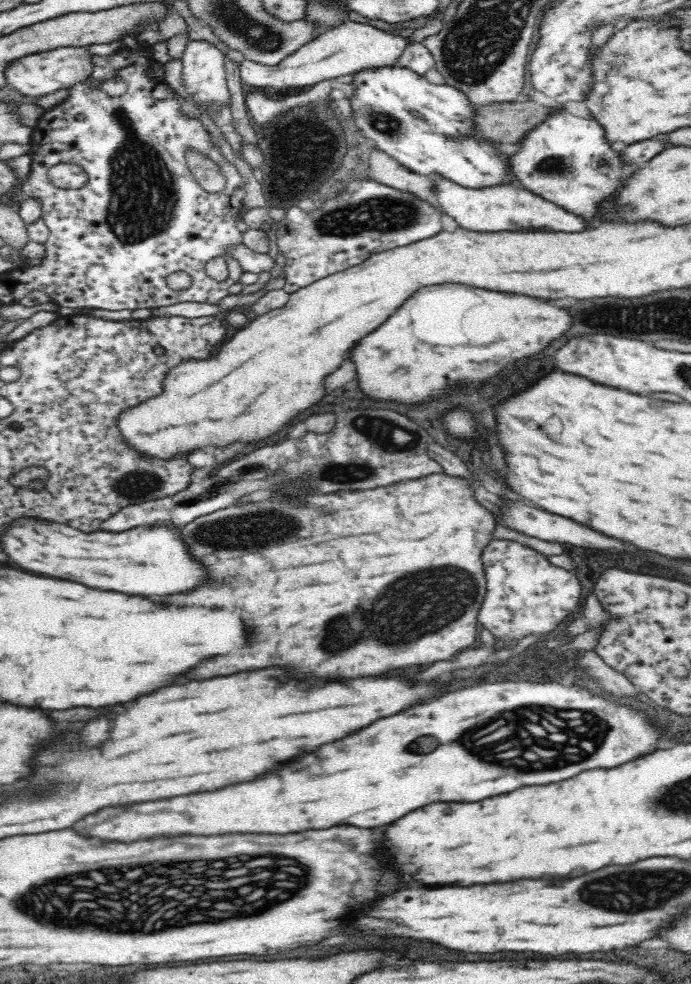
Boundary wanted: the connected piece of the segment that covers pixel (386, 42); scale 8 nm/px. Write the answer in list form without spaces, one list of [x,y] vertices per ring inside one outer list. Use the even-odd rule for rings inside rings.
[[[346,20],[346,24],[326,30],[324,34],[320,34],[320,37],[305,44],[301,50],[298,50],[292,57],[286,58],[279,66],[266,67],[245,59],[240,62],[236,70],[246,90],[265,87],[282,89],[288,86],[312,86],[322,80],[339,76],[396,67],[397,61],[407,46],[408,41],[403,37],[392,37],[382,29]]]

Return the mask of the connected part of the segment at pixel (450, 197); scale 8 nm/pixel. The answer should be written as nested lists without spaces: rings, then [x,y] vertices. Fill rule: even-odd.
[[[432,178],[440,208],[452,216],[461,228],[470,232],[584,232],[592,226],[577,214],[538,196],[526,188],[514,185],[470,190],[450,181]]]

